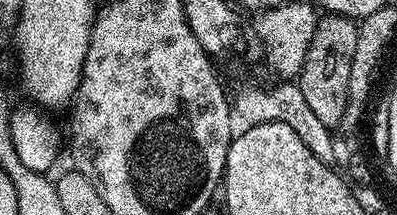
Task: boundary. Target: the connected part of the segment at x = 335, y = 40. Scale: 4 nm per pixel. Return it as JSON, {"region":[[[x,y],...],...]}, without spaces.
{"region":[[[325,16],[315,28],[315,36],[309,45],[307,56],[303,60],[301,73],[295,79],[296,86],[302,90],[308,107],[315,117],[330,128],[341,126],[345,109],[349,103],[349,85],[351,84],[351,60],[355,56],[357,26],[350,19],[340,16]]]}

